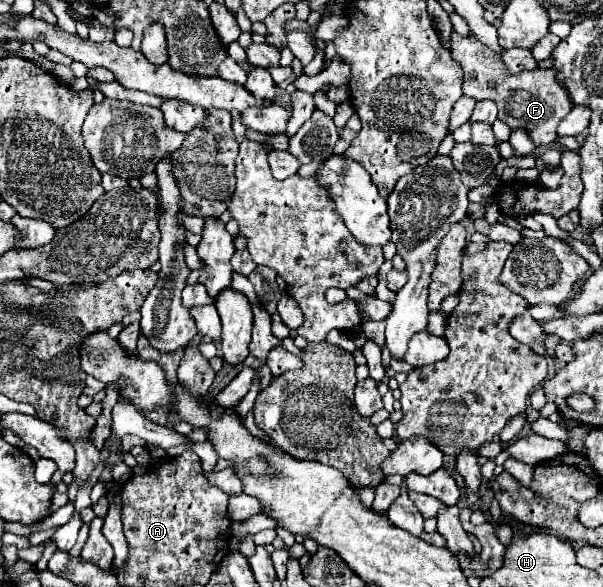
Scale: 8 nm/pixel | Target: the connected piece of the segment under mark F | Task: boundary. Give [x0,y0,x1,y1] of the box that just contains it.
[452,31,572,147]

